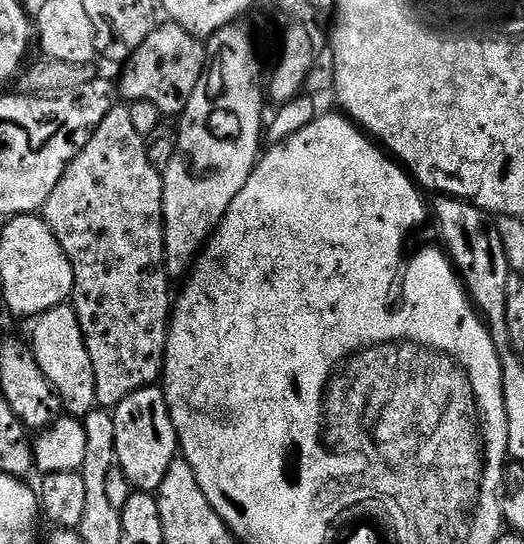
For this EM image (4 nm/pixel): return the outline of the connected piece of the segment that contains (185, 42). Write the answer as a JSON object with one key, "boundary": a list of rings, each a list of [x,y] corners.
{"boundary":[[[162,22],[148,38],[144,38],[144,46],[125,61],[123,68],[126,68],[122,72],[122,84],[120,80],[120,96],[126,99],[123,101],[152,102],[167,117],[178,118],[206,70],[206,45],[178,24]]]}

